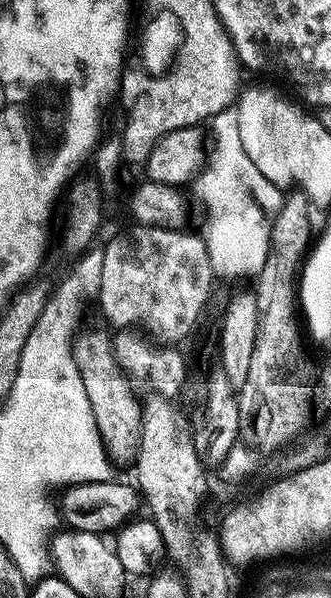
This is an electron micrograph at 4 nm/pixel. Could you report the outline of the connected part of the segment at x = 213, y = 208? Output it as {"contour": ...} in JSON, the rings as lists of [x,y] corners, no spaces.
{"contour":[[[230,107],[212,118],[213,137],[211,133],[211,148],[207,153],[207,160],[200,173],[192,182],[191,190],[197,196],[199,204],[205,208],[205,246],[207,255],[211,255],[211,271],[214,278],[225,281],[237,281],[240,277],[256,278],[263,263],[267,263],[269,254],[269,240],[273,230],[273,221],[281,209],[283,193],[278,186],[273,185],[255,163],[243,151],[243,139],[239,139],[239,119],[236,108]]]}

